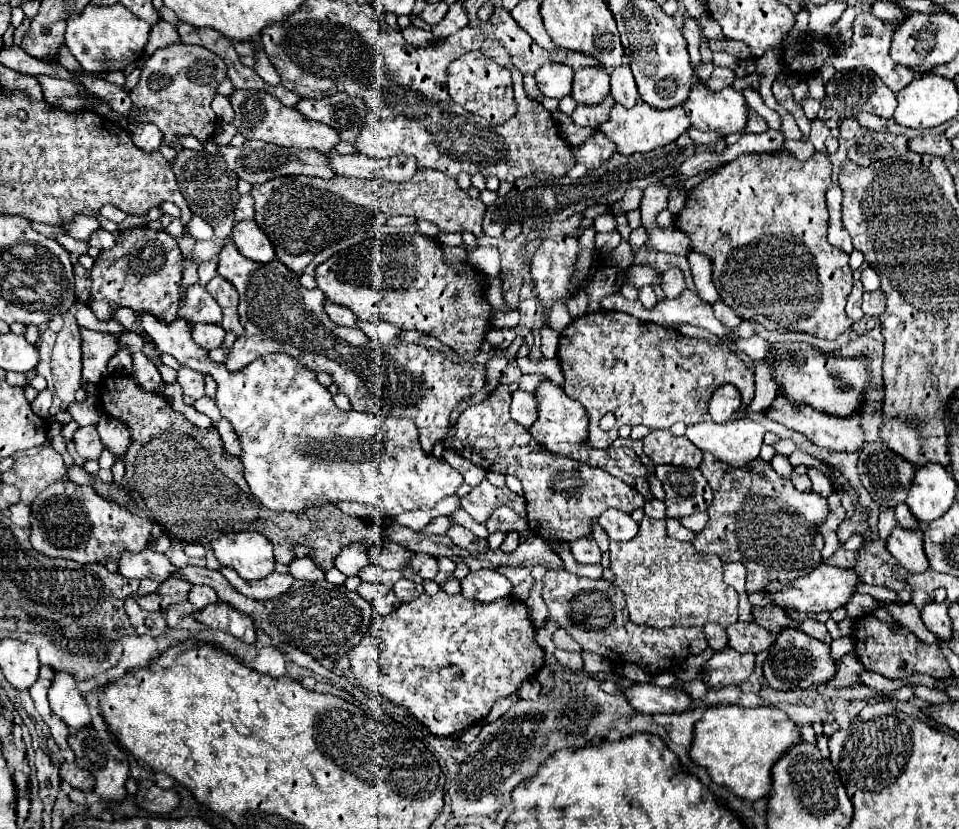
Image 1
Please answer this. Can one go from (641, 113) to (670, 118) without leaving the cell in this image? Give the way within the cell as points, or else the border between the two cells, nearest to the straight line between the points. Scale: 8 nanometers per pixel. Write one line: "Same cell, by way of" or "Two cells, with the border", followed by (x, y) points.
Same cell, by way of (656, 118)

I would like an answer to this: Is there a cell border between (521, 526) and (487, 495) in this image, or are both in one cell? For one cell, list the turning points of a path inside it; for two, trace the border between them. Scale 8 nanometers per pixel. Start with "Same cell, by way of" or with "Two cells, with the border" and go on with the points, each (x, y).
Two cells, with the border (486, 524), (493, 511), (500, 506), (511, 507), (518, 515), (526, 517)

